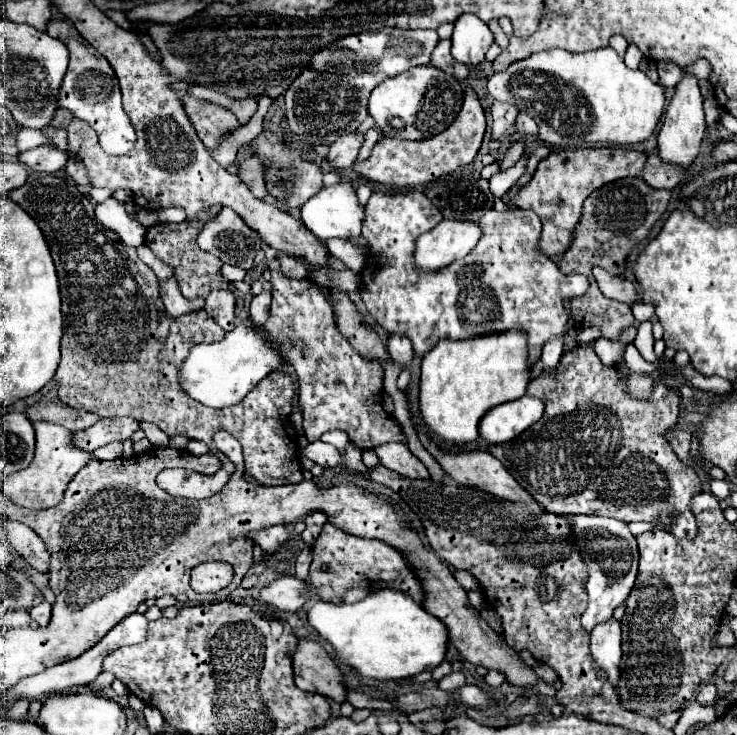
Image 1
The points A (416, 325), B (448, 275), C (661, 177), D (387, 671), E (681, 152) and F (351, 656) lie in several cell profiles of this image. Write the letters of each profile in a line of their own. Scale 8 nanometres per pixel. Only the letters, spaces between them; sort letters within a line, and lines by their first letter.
A B
C
D F
E

